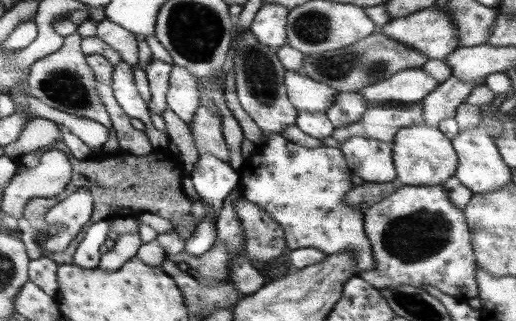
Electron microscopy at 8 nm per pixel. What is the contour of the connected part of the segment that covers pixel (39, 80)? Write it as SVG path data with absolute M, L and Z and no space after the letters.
M77 32L68 35L64 37L63 45L57 51L35 60L29 68L27 83L29 84L31 94L40 102L43 102L43 104L60 109L62 112L66 112L66 114L90 118L90 120L100 122L100 124L110 129L110 140L108 140L104 150L106 153L114 154L118 152L115 130L106 107L104 107L96 92L95 84L97 79L93 69L90 68L86 56L80 50L82 39Z

